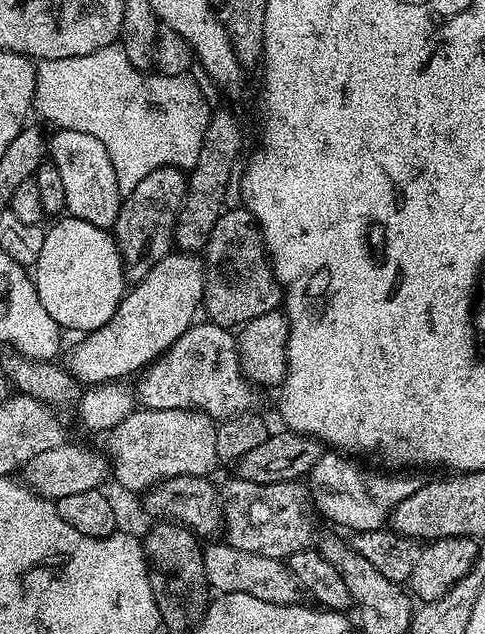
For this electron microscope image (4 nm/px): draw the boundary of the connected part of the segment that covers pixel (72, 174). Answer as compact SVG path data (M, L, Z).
M59 129L49 137L49 161L57 167L57 171L61 171L61 179L65 183L66 212L85 223L93 223L97 227L110 230L119 214L121 194L117 187L117 175L113 171L113 159L109 159L105 143L101 143L101 139L93 139L93 135L85 135L85 131Z

